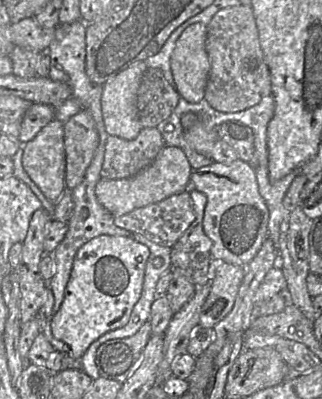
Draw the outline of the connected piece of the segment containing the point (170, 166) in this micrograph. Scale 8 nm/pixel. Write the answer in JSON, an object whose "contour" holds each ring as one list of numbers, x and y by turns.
{"contour":[[166,146,148,167,136,175,123,179,100,179,95,186,96,198,114,217,119,217,184,190,191,191,190,175,193,170,179,147]]}

